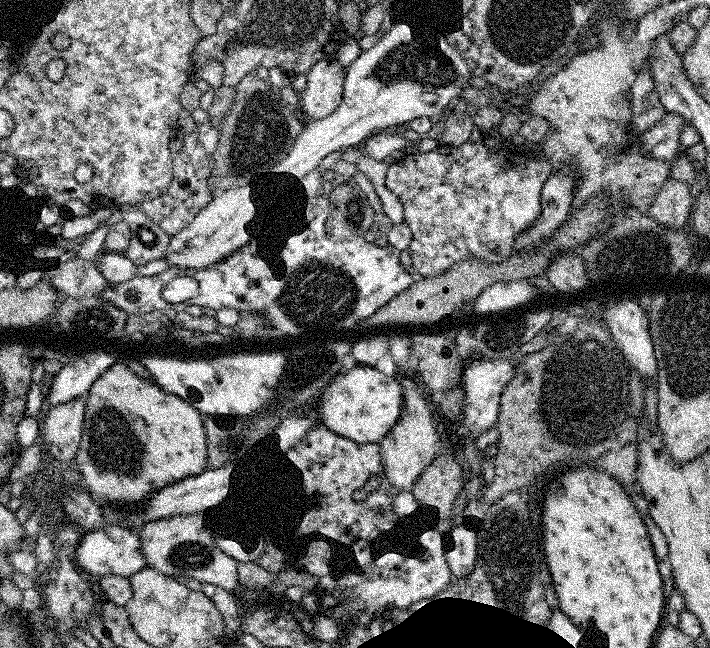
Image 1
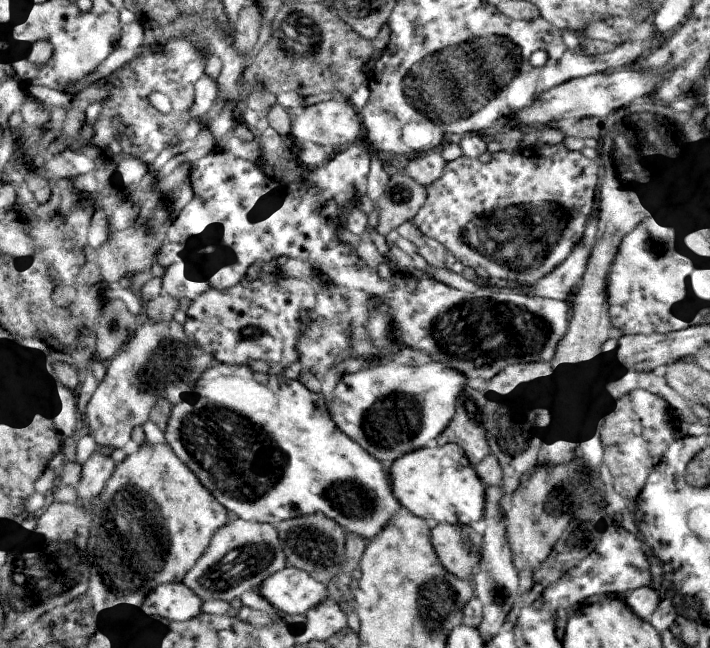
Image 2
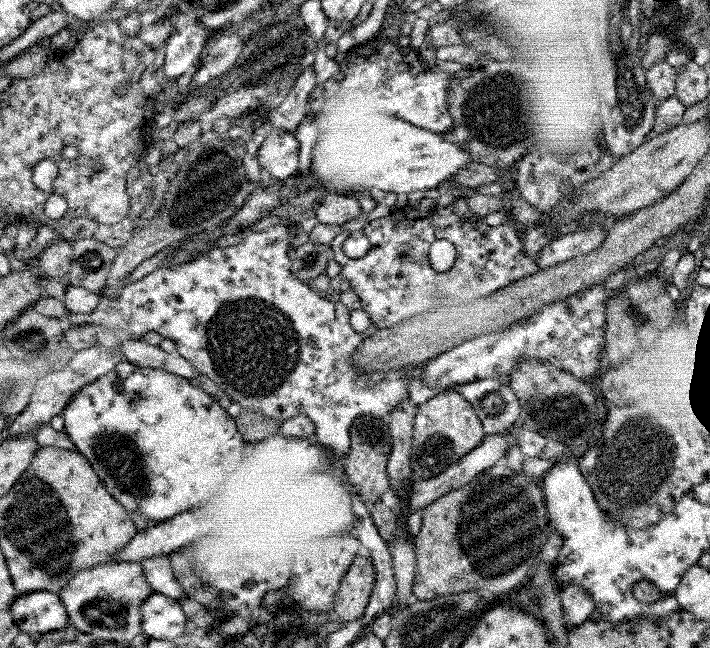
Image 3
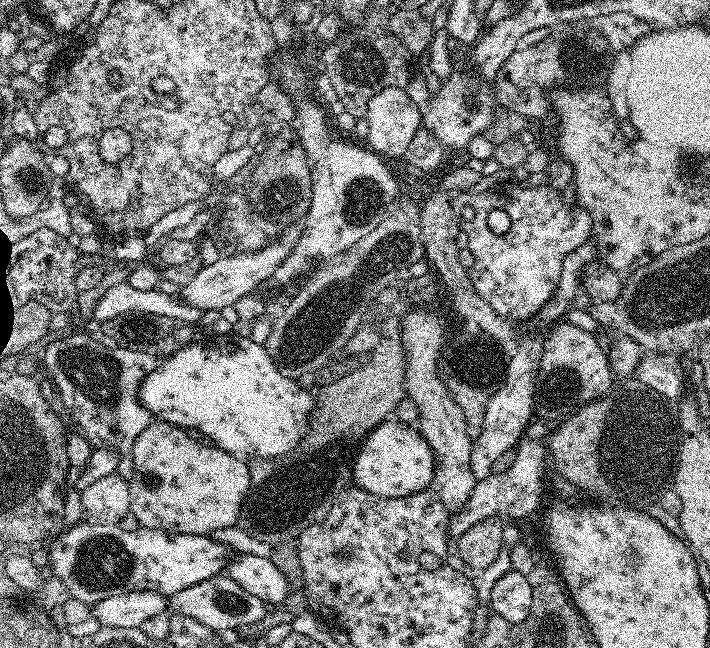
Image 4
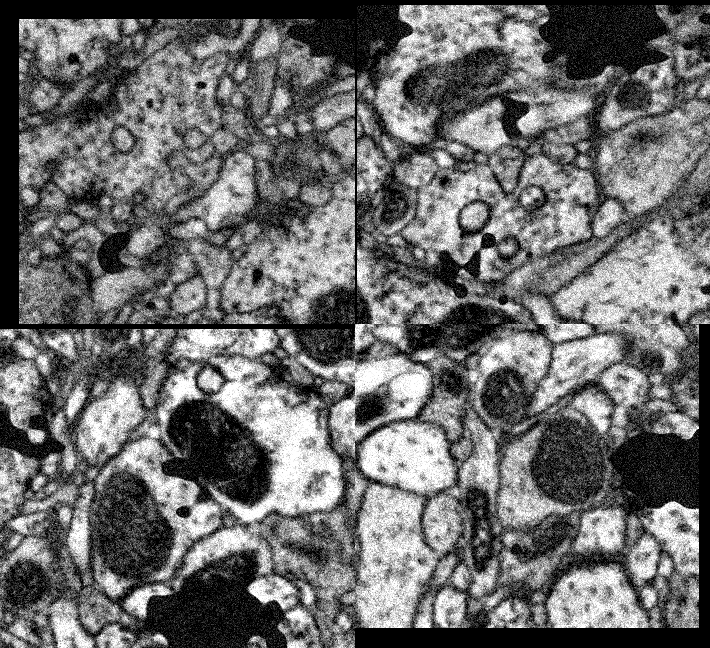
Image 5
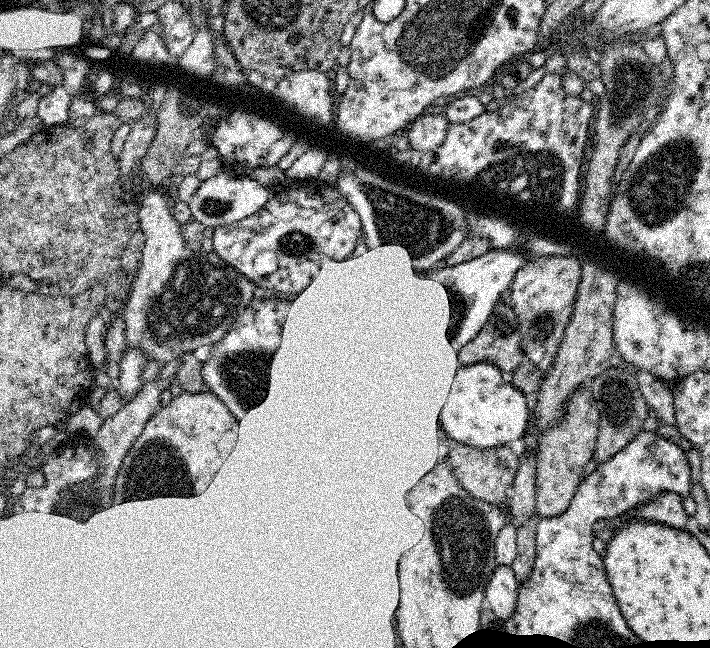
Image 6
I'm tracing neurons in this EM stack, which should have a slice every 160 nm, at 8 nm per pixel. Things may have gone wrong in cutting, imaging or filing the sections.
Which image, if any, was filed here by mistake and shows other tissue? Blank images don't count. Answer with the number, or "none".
none

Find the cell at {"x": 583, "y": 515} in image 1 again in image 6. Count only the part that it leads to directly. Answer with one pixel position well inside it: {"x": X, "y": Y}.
{"x": 671, "y": 593}

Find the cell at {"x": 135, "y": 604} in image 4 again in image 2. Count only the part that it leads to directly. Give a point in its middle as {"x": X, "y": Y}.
{"x": 175, "y": 602}

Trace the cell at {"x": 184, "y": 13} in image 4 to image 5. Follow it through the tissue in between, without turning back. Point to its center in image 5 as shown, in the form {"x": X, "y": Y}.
{"x": 171, "y": 93}

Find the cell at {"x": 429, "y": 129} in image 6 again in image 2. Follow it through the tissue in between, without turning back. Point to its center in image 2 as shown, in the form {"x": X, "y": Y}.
{"x": 426, "y": 169}

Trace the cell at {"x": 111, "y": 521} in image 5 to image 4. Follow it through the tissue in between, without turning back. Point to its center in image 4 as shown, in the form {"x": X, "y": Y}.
{"x": 176, "y": 486}

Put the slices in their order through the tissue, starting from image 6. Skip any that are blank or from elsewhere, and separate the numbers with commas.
6, 2, 5, 3, 1, 4

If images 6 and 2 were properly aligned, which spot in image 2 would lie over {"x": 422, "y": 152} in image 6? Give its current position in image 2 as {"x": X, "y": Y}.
{"x": 438, "y": 189}

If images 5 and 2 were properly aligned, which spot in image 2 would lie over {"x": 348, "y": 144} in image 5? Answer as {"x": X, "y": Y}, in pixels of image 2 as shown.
{"x": 330, "y": 125}

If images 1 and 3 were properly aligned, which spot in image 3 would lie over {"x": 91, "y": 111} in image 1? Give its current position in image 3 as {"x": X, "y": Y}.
{"x": 53, "y": 140}

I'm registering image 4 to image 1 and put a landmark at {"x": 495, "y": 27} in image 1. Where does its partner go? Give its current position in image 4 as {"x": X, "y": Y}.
{"x": 551, "y": 62}

